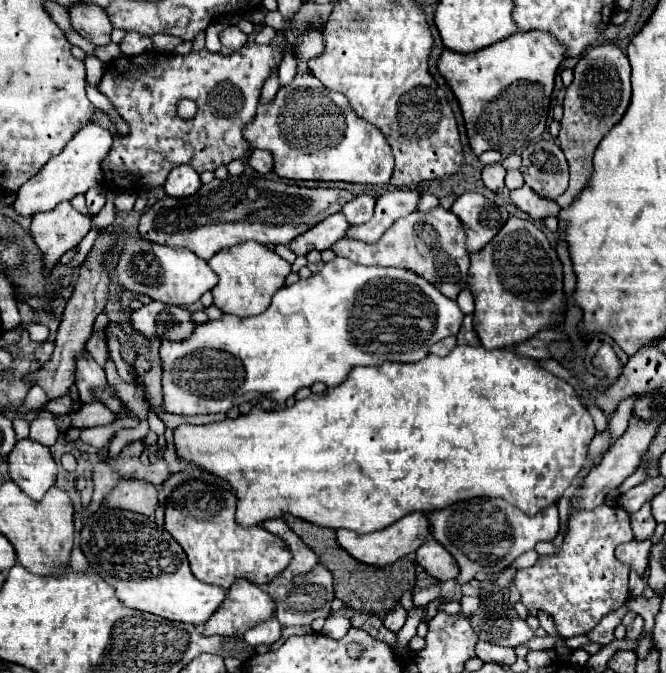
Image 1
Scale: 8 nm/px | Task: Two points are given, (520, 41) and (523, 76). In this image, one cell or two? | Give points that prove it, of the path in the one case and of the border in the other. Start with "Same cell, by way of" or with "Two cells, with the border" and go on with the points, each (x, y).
Same cell, by way of (523, 59)

